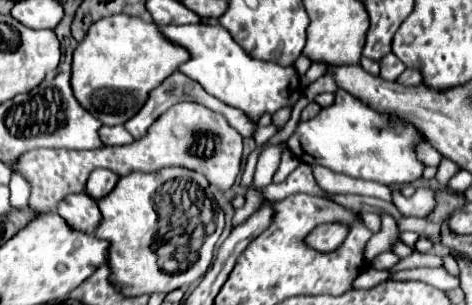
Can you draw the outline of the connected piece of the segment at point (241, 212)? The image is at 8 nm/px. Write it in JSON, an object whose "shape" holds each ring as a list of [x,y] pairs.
{"shape":[[[249,188],[247,194],[245,194],[245,206],[235,212],[233,224],[237,226],[237,224],[241,224],[245,218],[249,218],[249,216],[261,206],[261,202],[263,202],[263,200],[261,200],[261,194],[259,194],[255,188]]]}

